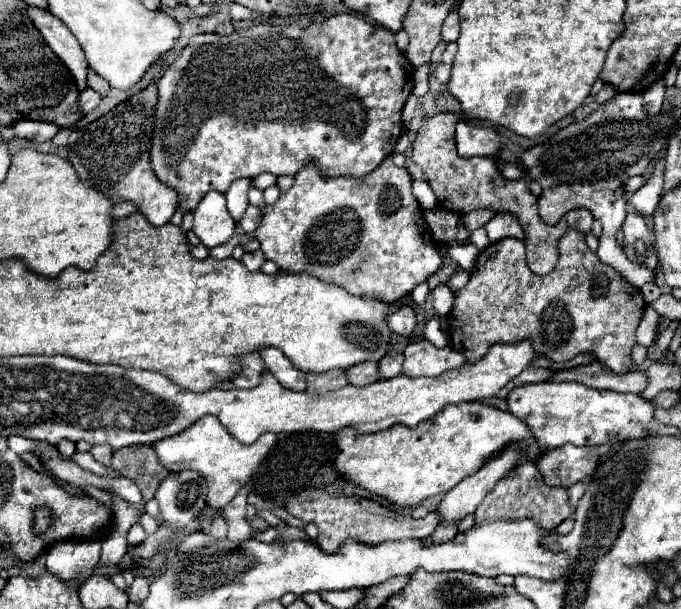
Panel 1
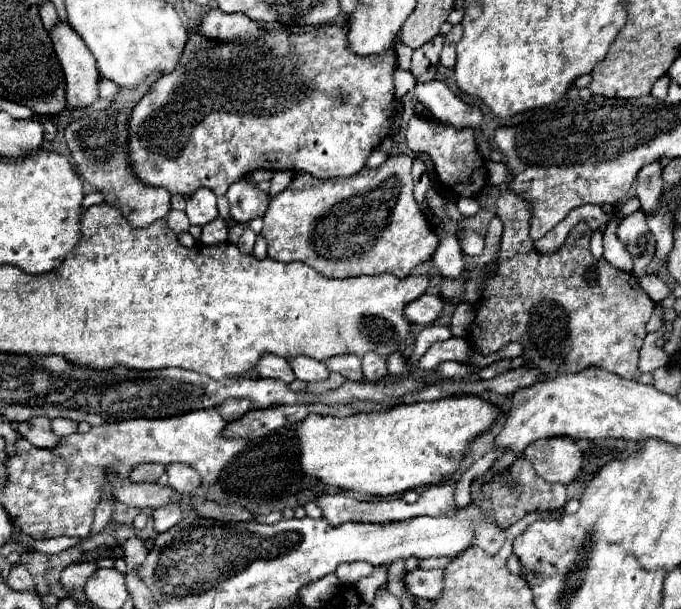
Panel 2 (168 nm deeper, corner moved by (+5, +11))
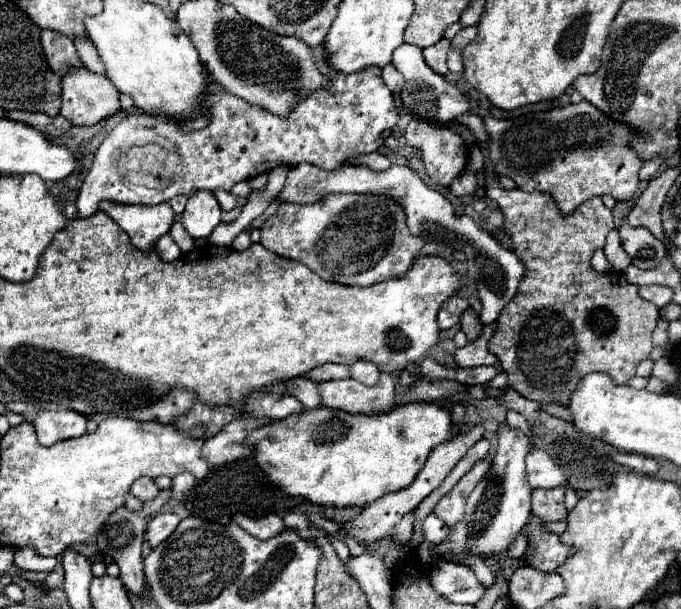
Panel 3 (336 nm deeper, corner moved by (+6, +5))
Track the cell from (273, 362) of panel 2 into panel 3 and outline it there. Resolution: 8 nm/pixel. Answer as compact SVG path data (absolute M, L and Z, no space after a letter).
M294 377L294 379L286 379L284 387L290 395L294 395L298 401L304 403L306 409L314 409L320 405L320 397L318 391L314 387L314 383L306 377Z

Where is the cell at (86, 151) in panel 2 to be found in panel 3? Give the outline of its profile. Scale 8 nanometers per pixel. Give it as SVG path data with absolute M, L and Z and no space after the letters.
M102 201L100 211L108 213L128 233L132 245L140 251L148 251L160 239L160 235L168 233L176 217L168 203L148 207Z

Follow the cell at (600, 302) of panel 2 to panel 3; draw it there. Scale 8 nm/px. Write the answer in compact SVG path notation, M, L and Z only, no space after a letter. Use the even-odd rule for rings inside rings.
M498 177L486 189L486 195L500 205L504 215L504 231L510 237L512 251L522 259L526 271L520 279L516 297L500 311L498 329L488 341L488 351L500 359L502 369L508 373L508 387L522 397L536 403L560 403L566 405L570 391L578 381L594 371L604 371L624 385L634 373L636 365L652 351L652 331L660 317L660 309L654 303L638 295L638 287L628 283L622 273L598 273L592 269L590 259L598 247L604 247L606 235L614 229L612 213L604 207L600 197L588 199L572 215L560 217L554 199L548 193L526 193L520 189L500 189ZM596 313L608 313L612 317L612 329L600 331L596 325Z

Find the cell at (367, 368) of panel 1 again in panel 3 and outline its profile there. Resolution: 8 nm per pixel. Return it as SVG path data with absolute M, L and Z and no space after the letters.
M324 363L324 365L318 365L312 371L308 371L306 377L314 379L314 381L350 379L350 367L348 365L338 365L338 363Z

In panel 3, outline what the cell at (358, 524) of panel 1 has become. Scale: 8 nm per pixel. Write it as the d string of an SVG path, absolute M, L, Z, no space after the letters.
M490 459L488 461L478 461L454 487L448 491L436 505L434 505L434 515L444 521L446 527L454 527L462 521L464 515L464 505L472 489L480 483L480 479L486 475L490 469Z

